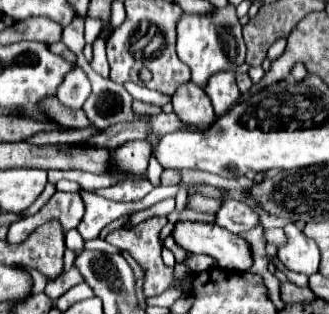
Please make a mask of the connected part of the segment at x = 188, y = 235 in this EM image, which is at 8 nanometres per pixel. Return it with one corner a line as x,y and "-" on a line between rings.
179,221
173,237
183,249
213,257
225,271
247,271
253,265
251,245
241,235
229,233
219,225

